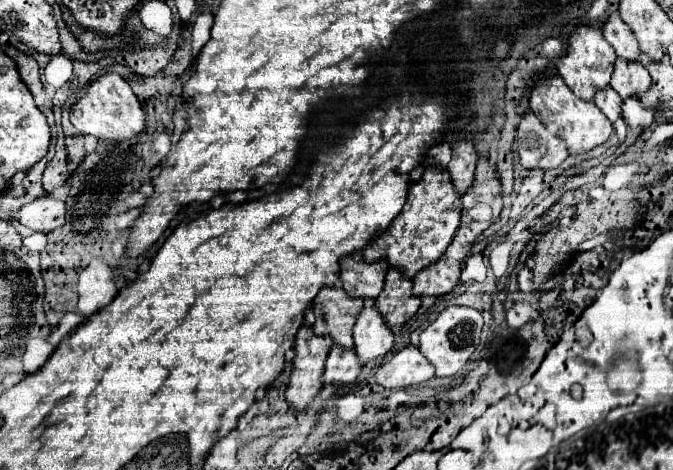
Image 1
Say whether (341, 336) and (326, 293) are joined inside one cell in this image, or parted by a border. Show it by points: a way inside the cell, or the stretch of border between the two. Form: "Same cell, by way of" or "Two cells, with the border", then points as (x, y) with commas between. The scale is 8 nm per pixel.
Same cell, by way of (328, 306)

